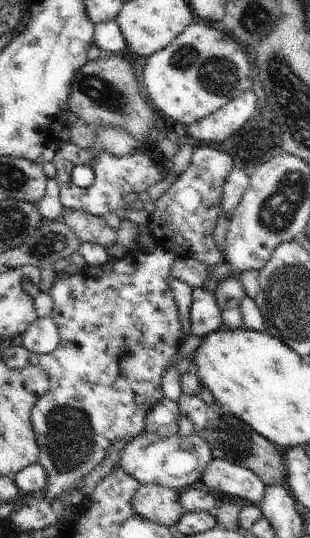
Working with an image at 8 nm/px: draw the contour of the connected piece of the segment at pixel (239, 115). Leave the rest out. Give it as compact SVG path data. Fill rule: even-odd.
M250 88L203 120L191 123L186 128L187 134L199 140L202 145L204 142L207 142L207 146L223 144L255 114L257 114L257 96Z

